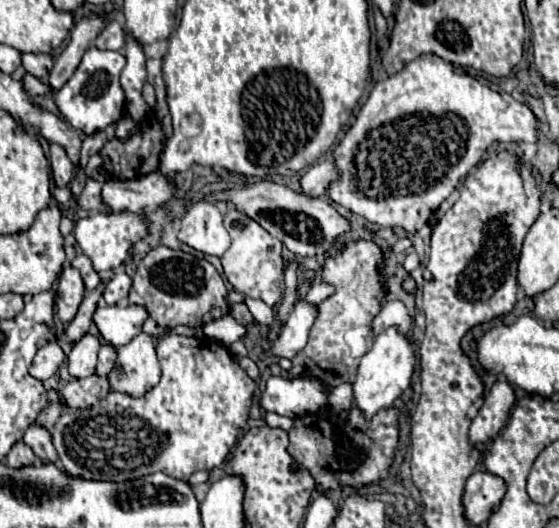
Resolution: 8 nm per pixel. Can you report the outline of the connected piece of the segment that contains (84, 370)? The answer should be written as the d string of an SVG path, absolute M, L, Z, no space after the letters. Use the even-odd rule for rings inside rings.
M86 334L78 344L74 344L68 354L68 370L74 378L88 378L96 370L96 356L100 350L100 340L94 334Z

